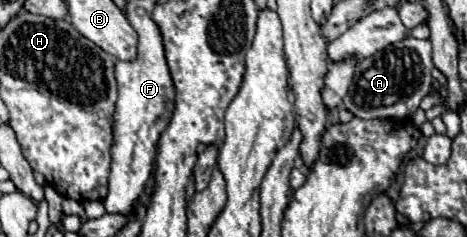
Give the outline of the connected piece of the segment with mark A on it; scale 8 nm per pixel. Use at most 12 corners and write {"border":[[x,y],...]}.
{"border":[[408,36],[356,66],[344,106],[410,118],[430,94],[432,44]]}

